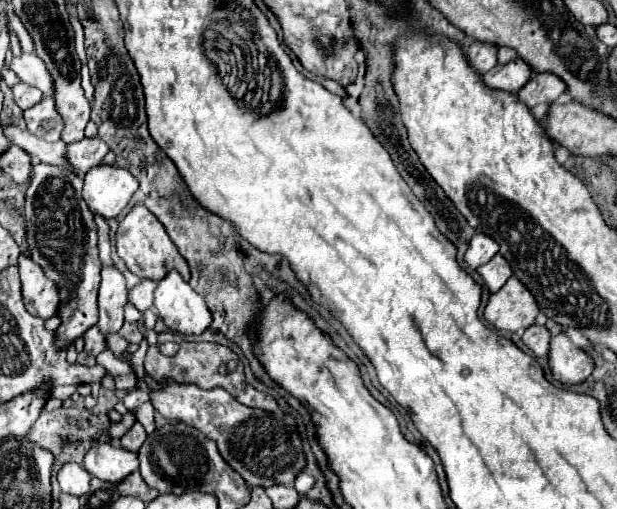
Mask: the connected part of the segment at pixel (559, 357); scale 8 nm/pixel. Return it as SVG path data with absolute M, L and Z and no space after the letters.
M559 333L557 337L551 339L549 367L559 383L575 385L585 381L585 375L591 375L595 363L589 353L573 345L565 333Z

